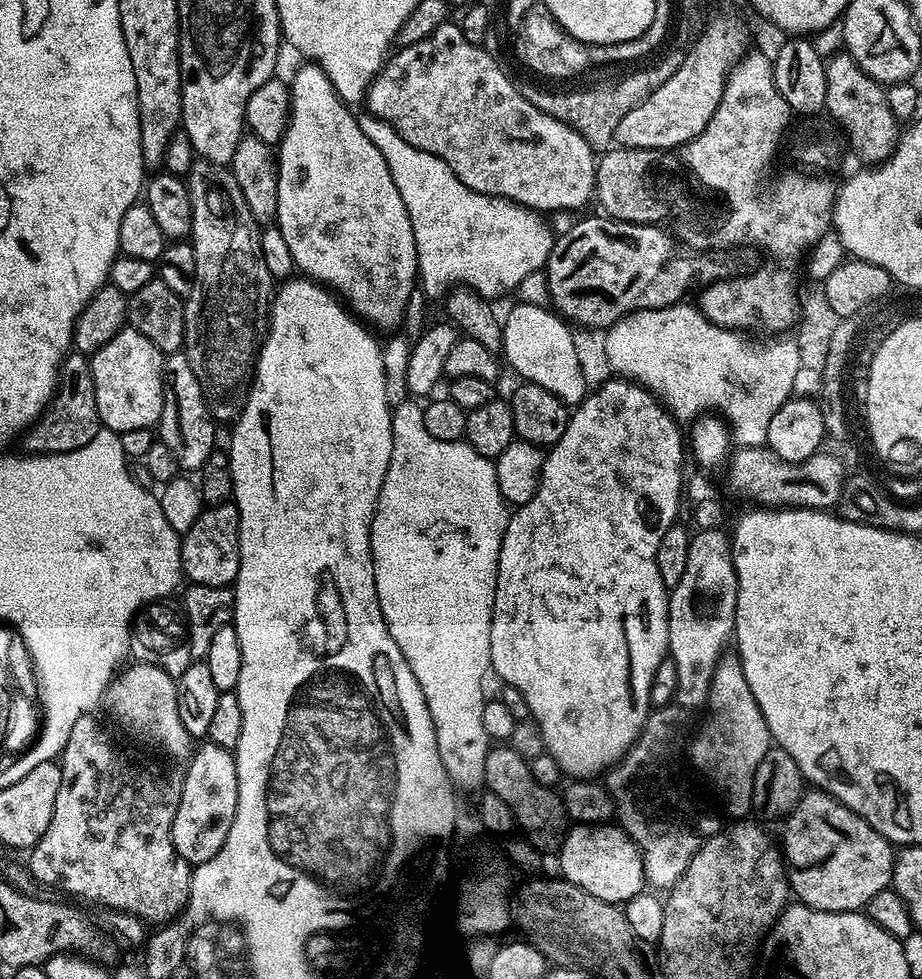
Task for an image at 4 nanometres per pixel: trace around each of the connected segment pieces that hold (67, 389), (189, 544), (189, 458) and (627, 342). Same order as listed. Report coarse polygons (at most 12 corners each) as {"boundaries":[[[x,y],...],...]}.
{"boundaries":[[[69,351],[28,454],[78,450],[101,430],[89,357]],[[235,503],[205,507],[183,533],[193,584],[227,588],[240,569]],[[183,350],[164,357],[159,443],[181,469],[217,451],[217,421]],[[688,302],[604,332],[613,373],[677,421],[719,410],[767,445],[794,395],[795,339],[765,344]]]}

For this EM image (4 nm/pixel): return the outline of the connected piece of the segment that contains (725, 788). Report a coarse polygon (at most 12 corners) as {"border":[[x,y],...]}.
{"border":[[739,655],[721,659],[690,764],[732,818],[774,741]]}

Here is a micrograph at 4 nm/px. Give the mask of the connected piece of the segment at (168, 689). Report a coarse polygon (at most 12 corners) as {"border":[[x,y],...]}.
{"border":[[154,662],[117,671],[103,707],[126,735],[187,761],[176,680]]}

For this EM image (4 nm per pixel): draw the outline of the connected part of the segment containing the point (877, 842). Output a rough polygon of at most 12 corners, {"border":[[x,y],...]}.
{"border":[[823,790],[788,813],[791,895],[859,912],[892,882],[893,845]]}

